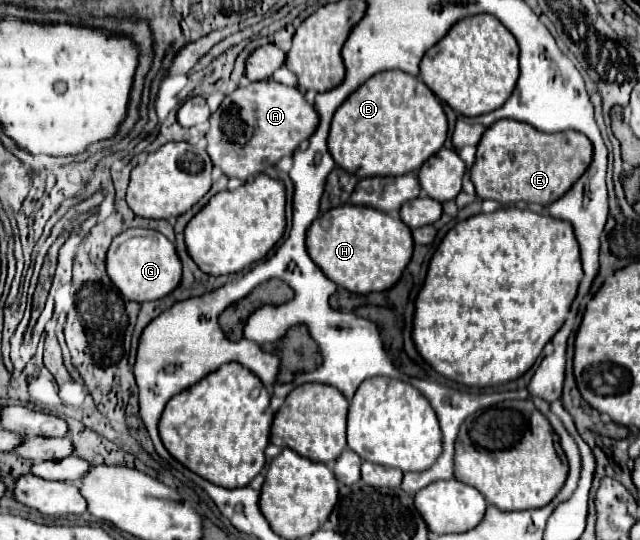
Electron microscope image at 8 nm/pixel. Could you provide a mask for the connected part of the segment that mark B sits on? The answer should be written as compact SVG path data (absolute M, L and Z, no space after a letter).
M383 71L363 83L333 115L329 151L339 167L363 177L403 175L417 171L447 139L447 117L441 101L415 75Z

